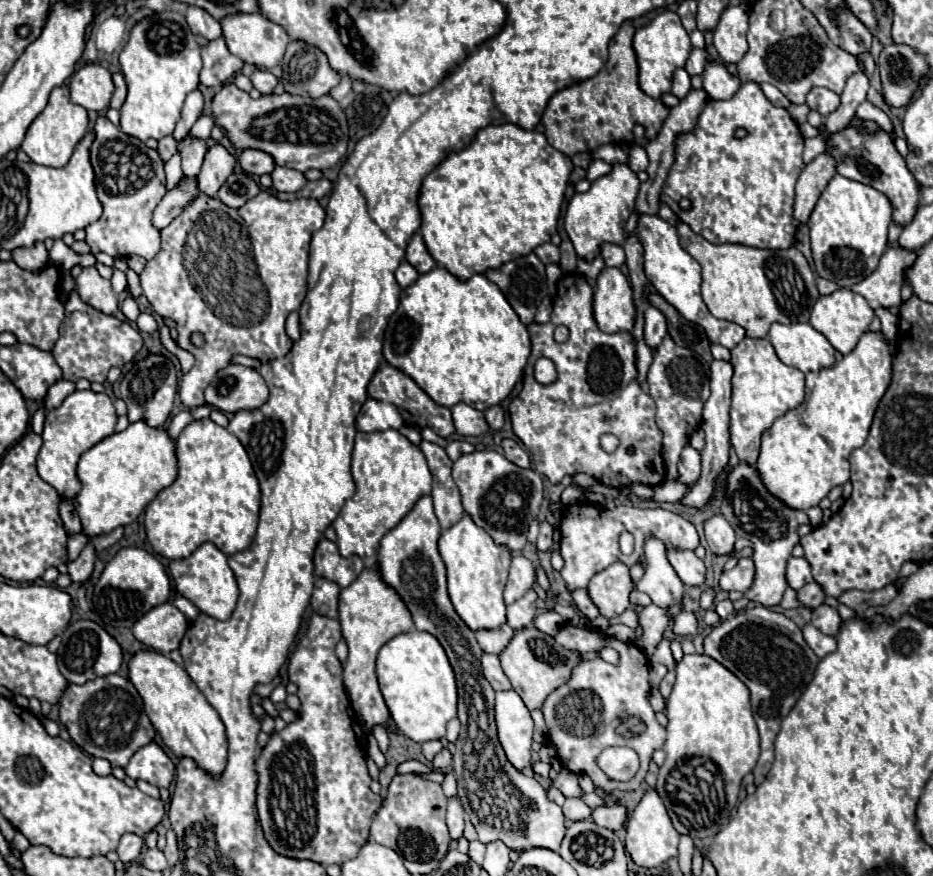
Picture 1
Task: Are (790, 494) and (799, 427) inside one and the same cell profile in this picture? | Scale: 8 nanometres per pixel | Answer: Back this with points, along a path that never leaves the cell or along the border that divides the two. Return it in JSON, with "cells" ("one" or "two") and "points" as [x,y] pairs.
{"cells":"one","points":[[791,472]]}

